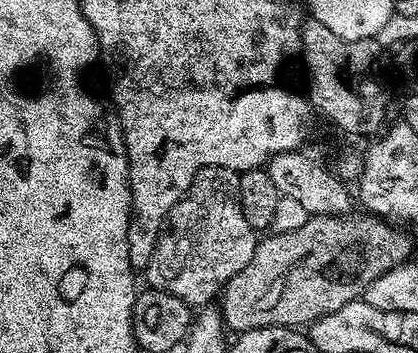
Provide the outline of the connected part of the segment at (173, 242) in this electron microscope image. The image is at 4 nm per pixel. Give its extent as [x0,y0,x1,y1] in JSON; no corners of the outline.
[144,166,260,308]

